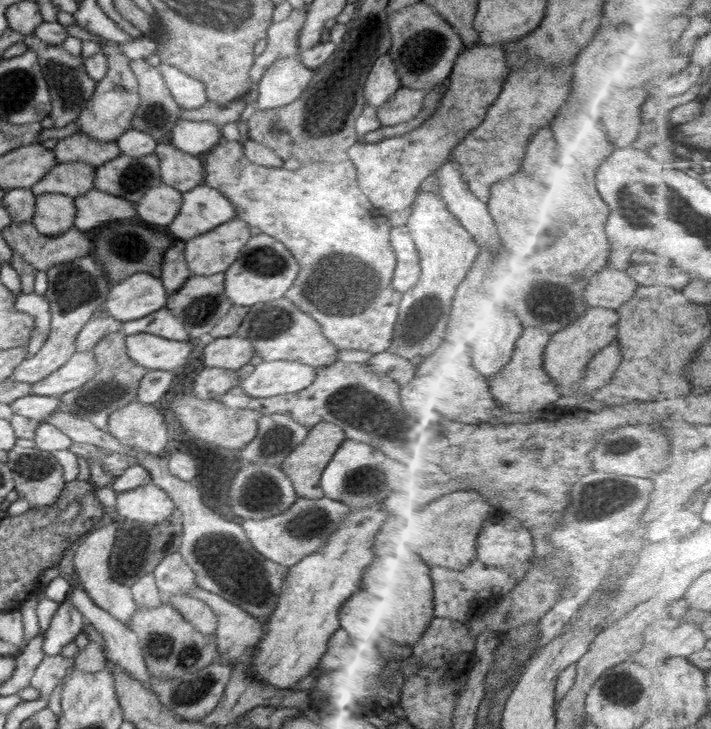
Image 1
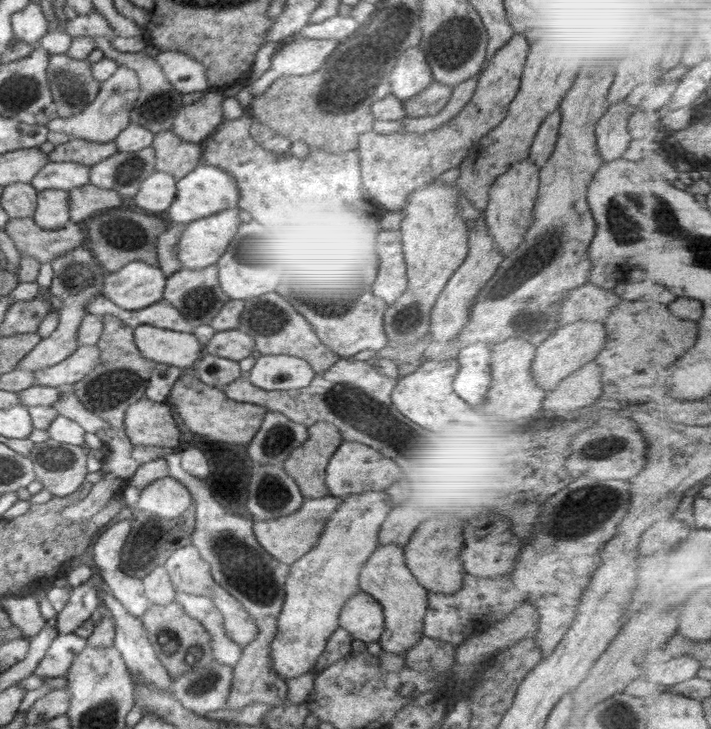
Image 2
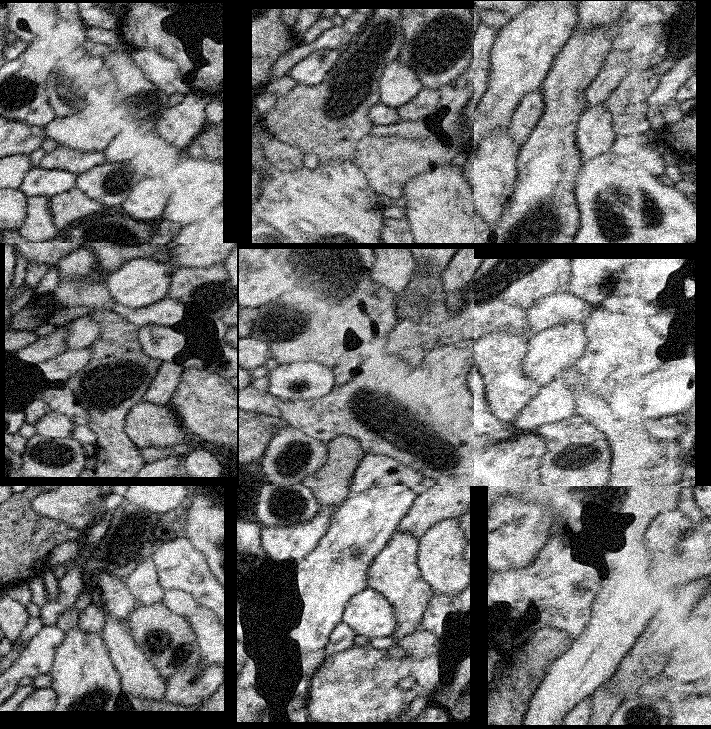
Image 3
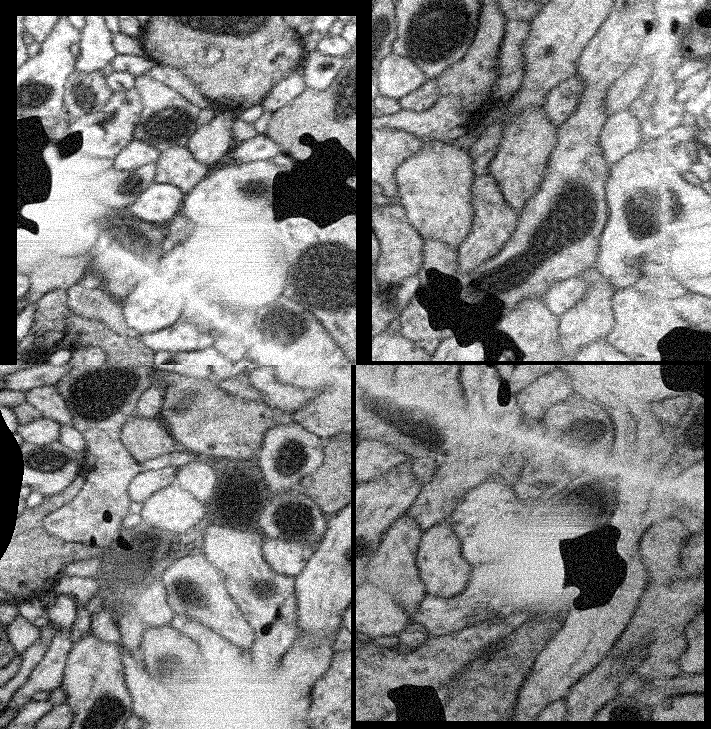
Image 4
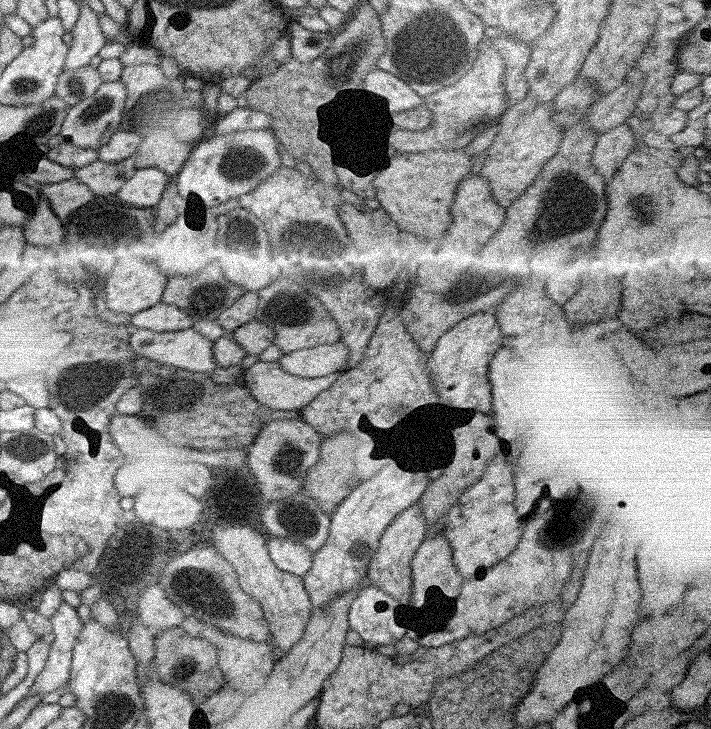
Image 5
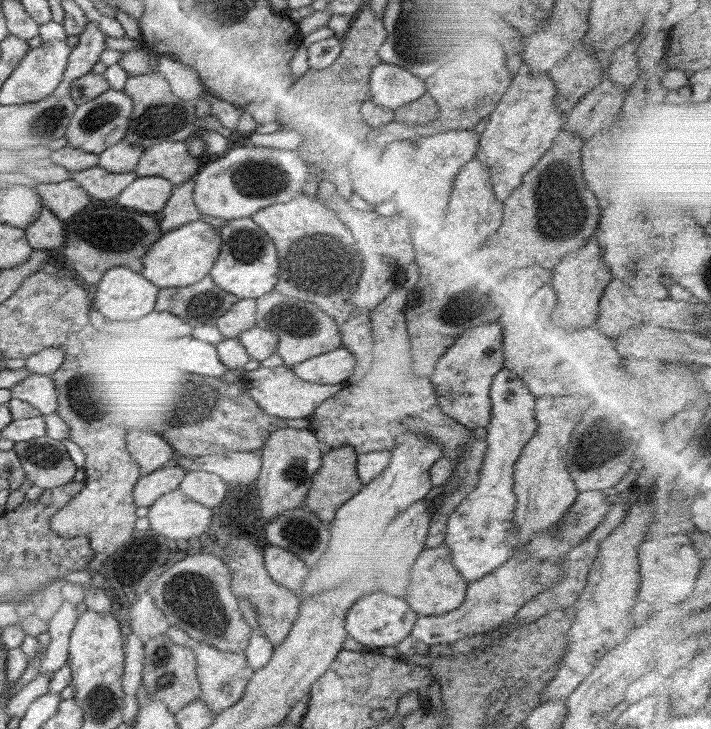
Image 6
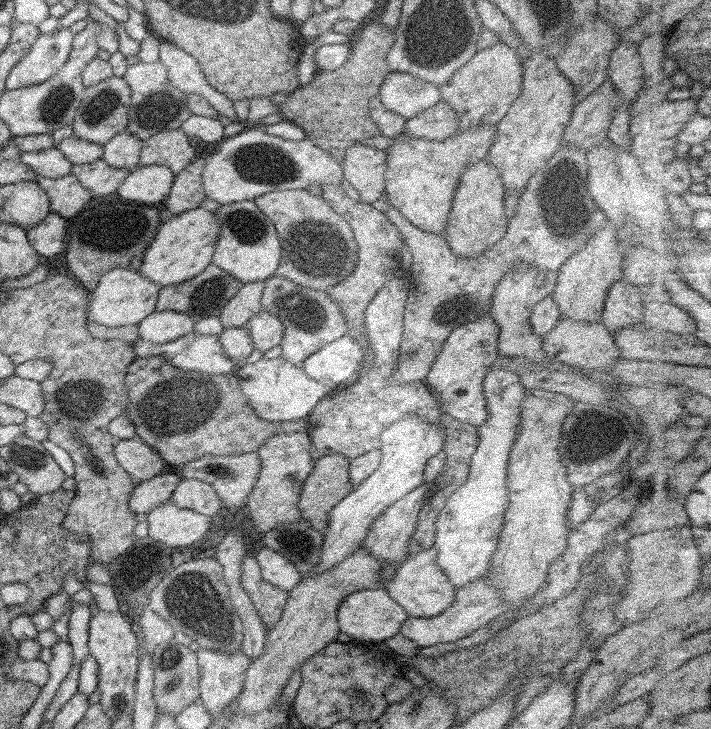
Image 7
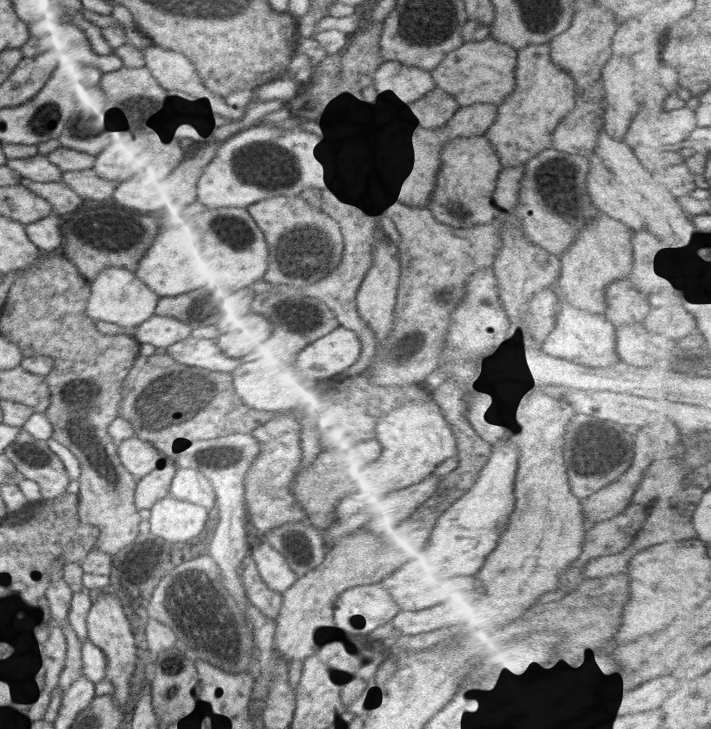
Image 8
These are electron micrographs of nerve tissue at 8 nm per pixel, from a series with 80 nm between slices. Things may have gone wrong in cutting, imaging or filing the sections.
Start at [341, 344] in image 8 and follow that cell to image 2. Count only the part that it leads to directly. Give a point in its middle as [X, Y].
[277, 373]

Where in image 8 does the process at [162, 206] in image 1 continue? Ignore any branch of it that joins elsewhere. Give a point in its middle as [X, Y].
[147, 191]

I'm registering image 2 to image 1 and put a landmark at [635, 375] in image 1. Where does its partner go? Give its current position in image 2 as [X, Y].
[621, 382]

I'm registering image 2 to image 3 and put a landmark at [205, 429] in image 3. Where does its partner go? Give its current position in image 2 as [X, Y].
[196, 431]

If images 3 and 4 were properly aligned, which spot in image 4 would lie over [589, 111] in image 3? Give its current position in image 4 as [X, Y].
[617, 108]

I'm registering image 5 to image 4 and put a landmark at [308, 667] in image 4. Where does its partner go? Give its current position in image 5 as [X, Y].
[320, 662]

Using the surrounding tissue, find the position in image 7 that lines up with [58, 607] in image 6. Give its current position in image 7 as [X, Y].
[74, 617]

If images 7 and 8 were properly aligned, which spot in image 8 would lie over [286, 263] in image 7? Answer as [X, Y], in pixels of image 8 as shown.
[276, 272]

